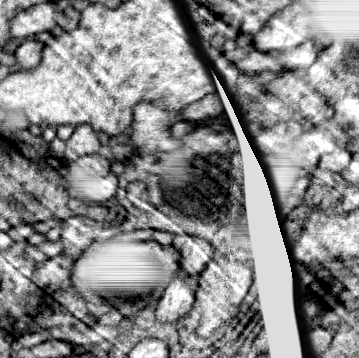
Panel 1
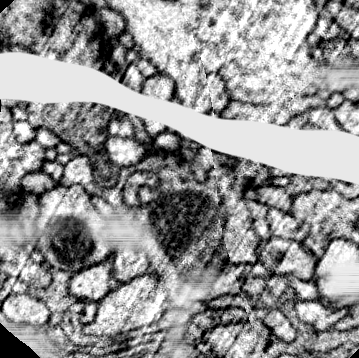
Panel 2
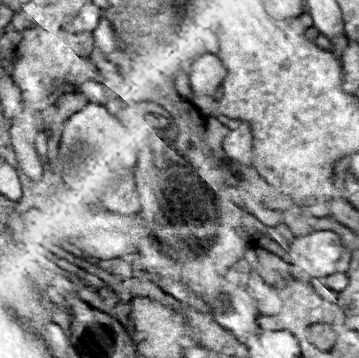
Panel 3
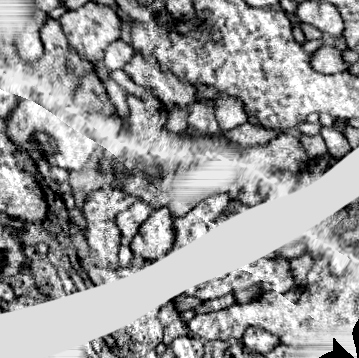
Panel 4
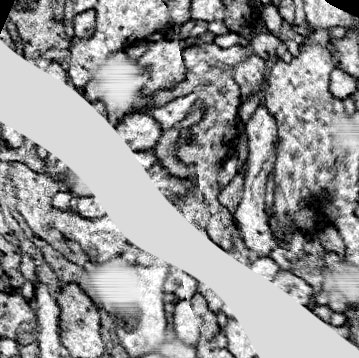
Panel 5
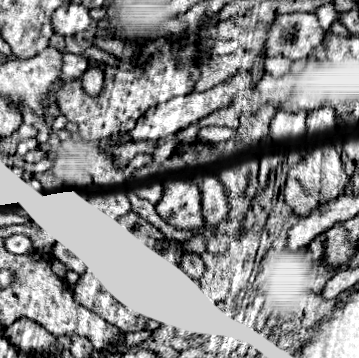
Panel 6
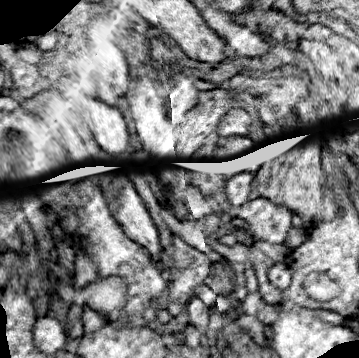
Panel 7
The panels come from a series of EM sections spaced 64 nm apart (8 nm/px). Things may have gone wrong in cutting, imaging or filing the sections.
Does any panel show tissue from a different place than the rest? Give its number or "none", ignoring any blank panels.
none

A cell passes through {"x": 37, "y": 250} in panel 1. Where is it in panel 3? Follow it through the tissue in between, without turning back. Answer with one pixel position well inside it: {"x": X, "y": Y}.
{"x": 113, "y": 100}

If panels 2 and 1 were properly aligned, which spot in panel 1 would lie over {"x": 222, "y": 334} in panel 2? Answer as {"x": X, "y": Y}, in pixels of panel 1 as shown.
{"x": 302, "y": 241}

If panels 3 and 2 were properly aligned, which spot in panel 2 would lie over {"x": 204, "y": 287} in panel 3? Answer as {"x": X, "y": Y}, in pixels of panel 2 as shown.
{"x": 244, "y": 250}

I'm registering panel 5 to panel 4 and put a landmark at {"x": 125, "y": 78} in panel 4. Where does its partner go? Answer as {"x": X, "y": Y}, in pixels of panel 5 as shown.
{"x": 248, "y": 258}

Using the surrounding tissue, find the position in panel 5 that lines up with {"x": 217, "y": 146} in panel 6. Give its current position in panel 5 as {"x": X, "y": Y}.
{"x": 213, "y": 170}

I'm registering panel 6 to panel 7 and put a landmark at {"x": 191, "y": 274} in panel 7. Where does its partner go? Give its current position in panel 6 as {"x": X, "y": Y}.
{"x": 104, "y": 166}

